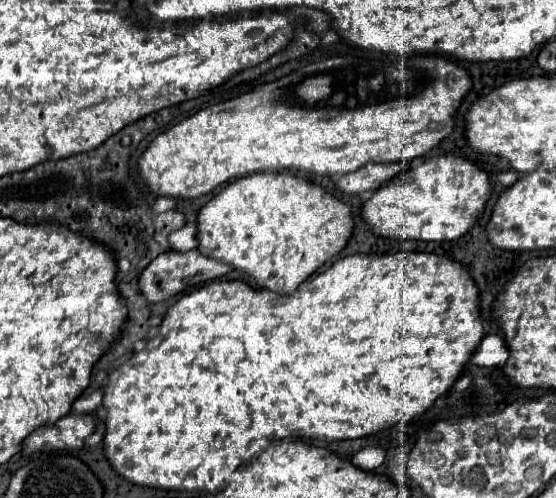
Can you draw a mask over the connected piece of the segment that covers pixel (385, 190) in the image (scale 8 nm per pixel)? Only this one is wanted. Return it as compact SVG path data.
M436 155L422 165L396 175L362 207L368 227L394 240L454 241L464 237L484 213L492 197L492 179L478 165L458 155Z

